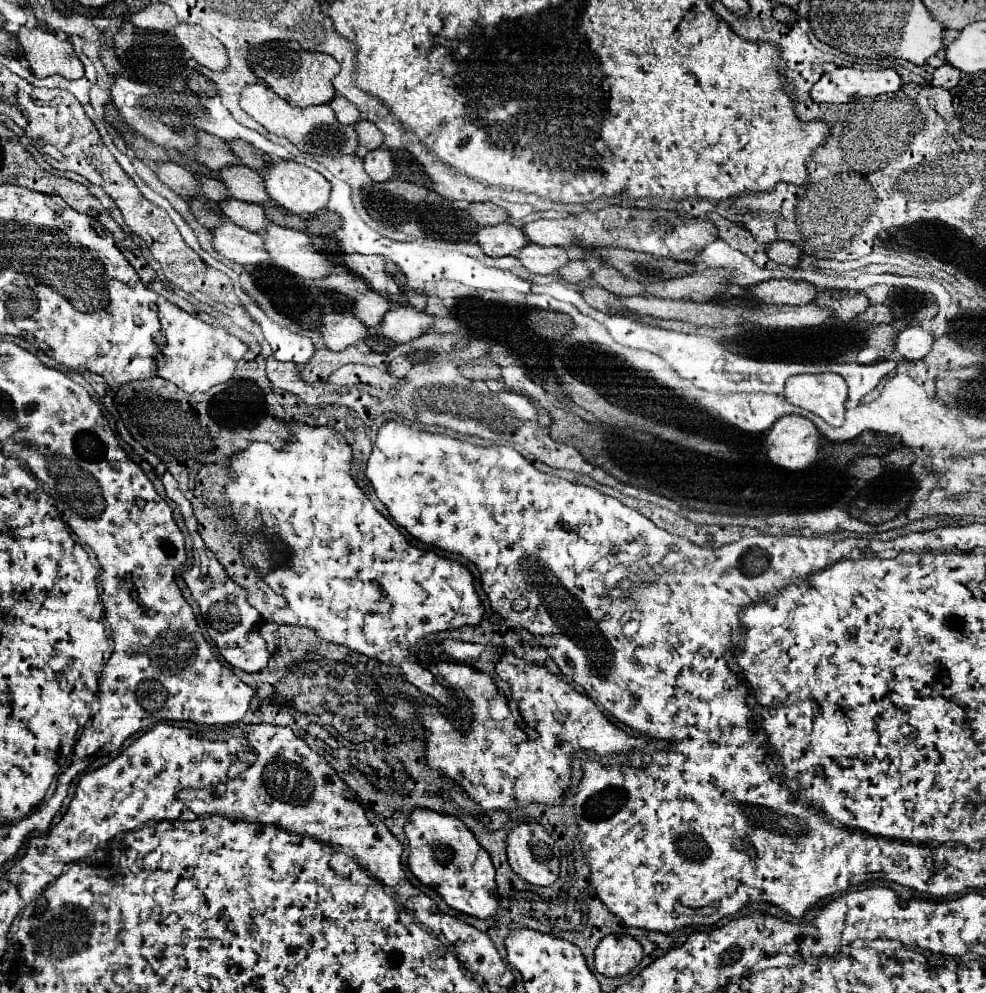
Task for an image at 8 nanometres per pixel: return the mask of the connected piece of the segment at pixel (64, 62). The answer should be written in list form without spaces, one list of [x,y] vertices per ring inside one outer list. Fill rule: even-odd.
[[[21,27],[17,39],[21,39],[25,59],[35,77],[43,79],[49,75],[61,75],[71,81],[83,77],[83,63],[75,55],[67,37],[59,37],[41,27]]]

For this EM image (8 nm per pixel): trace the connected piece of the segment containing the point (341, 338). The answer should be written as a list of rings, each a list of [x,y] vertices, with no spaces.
[[[341,313],[323,315],[317,331],[323,335],[325,345],[331,351],[343,351],[349,345],[355,345],[357,341],[363,341],[369,335],[369,331],[361,321],[357,321],[353,315],[341,315]]]

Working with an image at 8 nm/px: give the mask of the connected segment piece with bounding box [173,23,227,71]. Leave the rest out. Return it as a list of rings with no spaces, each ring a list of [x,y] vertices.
[[[179,23],[173,33],[177,35],[181,47],[193,55],[199,65],[213,71],[223,71],[227,67],[227,51],[219,39],[201,29],[199,25]]]

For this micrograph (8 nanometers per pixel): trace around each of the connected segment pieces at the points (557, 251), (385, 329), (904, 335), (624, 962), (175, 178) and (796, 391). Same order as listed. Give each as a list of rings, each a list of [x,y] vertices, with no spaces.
[[[533,243],[525,245],[525,249],[521,249],[517,257],[521,265],[535,275],[551,275],[569,261],[567,251],[563,247],[541,247]]]
[[[393,307],[385,313],[379,325],[379,335],[393,343],[411,343],[433,329],[433,317],[413,307]]]
[[[907,327],[895,337],[895,353],[905,361],[923,359],[933,345],[933,335],[923,327]]]
[[[607,935],[595,949],[595,969],[605,977],[621,977],[643,959],[641,945],[631,935]]]
[[[171,161],[157,163],[155,175],[167,187],[171,187],[177,195],[181,195],[183,199],[189,199],[191,195],[199,195],[199,185],[197,185],[195,175],[191,171],[187,171],[187,169],[183,169],[181,165],[175,165]]]
[[[795,375],[787,379],[785,399],[791,405],[811,411],[833,427],[845,421],[847,383],[841,375]]]

